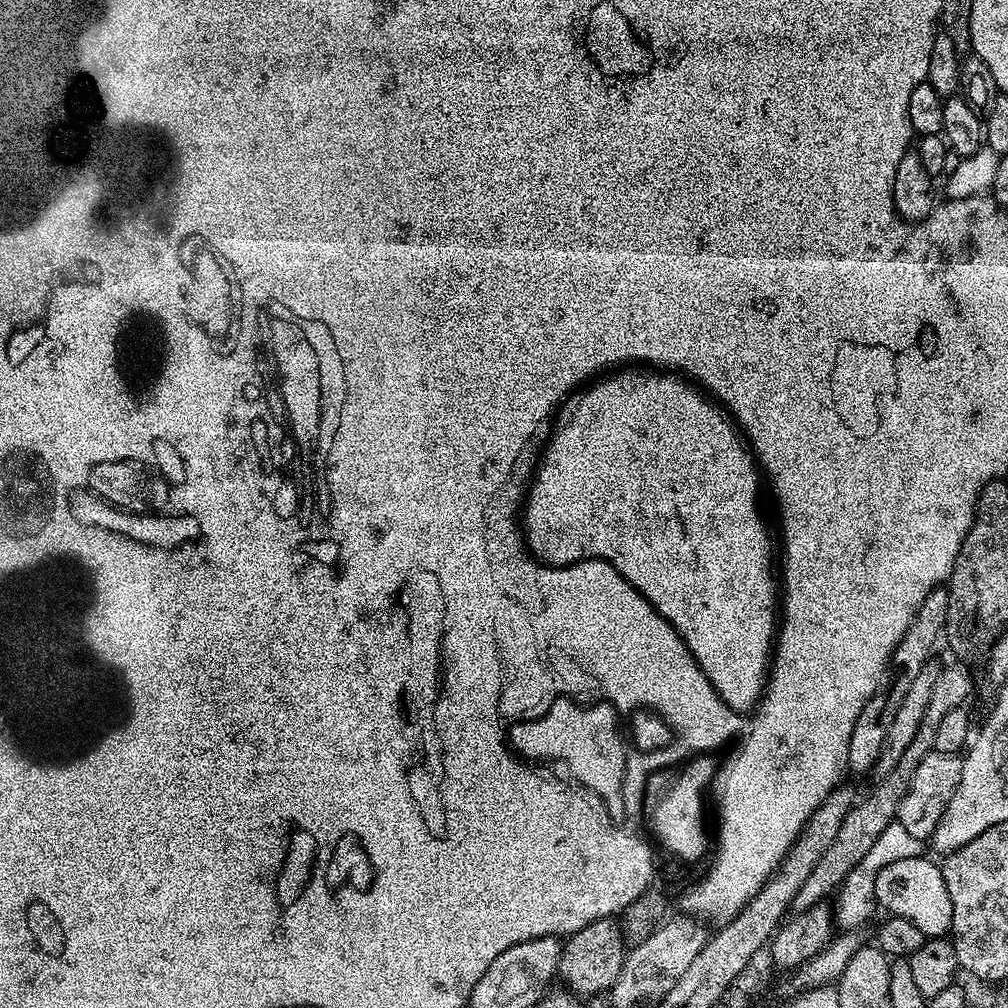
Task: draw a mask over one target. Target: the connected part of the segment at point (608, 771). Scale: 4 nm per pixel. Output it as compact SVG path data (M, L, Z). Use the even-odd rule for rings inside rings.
M561 698L555 700L542 714L533 720L523 720L520 724L513 724L508 729L506 736L514 745L515 751L522 754L523 759L528 762L552 762L548 760L564 760L568 768L572 768L571 779L581 788L589 788L604 803L604 808L614 821L623 821L626 816L626 793L624 790L624 775L626 774L626 762L628 752L624 748L624 740L620 732L612 728L612 712L614 708L608 702L581 702L576 698Z

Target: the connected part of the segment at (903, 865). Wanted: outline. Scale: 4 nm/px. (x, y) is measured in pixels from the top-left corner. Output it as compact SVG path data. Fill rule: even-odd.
M921 854L914 858L902 858L898 862L890 862L882 870L878 870L878 878L874 882L874 894L877 905L885 908L888 916L906 918L922 930L925 938L940 938L949 931L948 895L941 865L927 860Z

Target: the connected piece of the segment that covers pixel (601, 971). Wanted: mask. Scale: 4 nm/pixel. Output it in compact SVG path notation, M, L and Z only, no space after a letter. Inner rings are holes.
M619 919L595 920L563 941L560 949L559 979L564 979L563 987L569 992L607 993L614 986L614 982L618 982L618 974L622 974L625 955L624 932L620 928Z

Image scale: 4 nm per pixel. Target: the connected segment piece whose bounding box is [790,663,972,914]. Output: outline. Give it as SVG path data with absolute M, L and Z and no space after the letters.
M952 664L949 668L945 667L941 671L938 682L934 682L933 695L930 698L929 705L926 706L922 720L918 724L918 731L914 734L909 749L902 754L898 765L894 766L886 778L874 784L875 787L865 799L863 797L847 812L834 842L830 844L830 848L824 853L821 861L810 872L809 877L806 878L801 889L792 899L790 908L794 914L804 913L815 904L823 903L828 895L831 897L842 885L850 870L868 854L882 832L892 821L896 820L898 806L901 804L902 798L905 797L906 791L910 788L910 781L914 778L919 763L922 762L926 754L934 750L935 731L938 730L938 725L941 724L943 716L950 710L963 708L969 703L967 700L968 695L972 692L972 676L963 668L965 665L960 664Z

